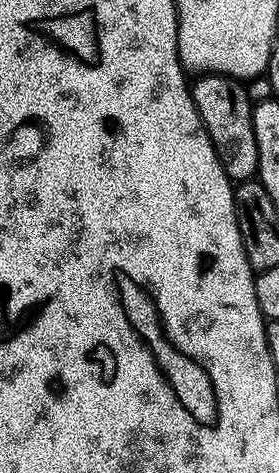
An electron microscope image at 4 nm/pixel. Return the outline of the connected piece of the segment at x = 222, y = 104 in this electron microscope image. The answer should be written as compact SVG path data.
M202 74L193 81L192 95L194 105L202 119L210 145L216 150L218 161L224 166L226 177L231 182L255 179L258 175L258 147L252 126L254 104L246 93L247 85L230 76Z

